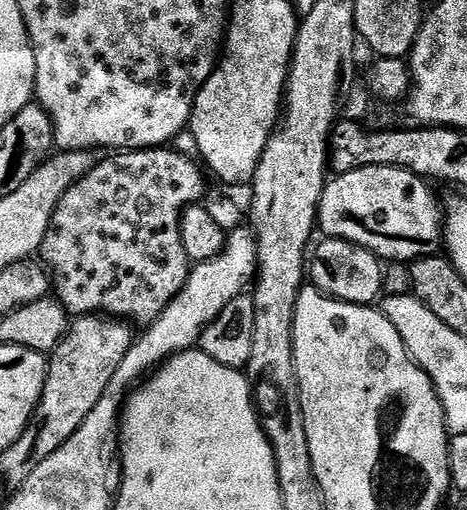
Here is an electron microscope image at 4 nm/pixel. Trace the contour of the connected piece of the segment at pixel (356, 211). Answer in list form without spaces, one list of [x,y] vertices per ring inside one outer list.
[[[372,166],[338,174],[326,181],[317,209],[317,226],[325,238],[338,238],[367,248],[389,264],[412,264],[419,258],[432,258],[443,246],[443,210],[440,205],[437,207],[437,198],[429,186],[426,179],[398,166]]]

